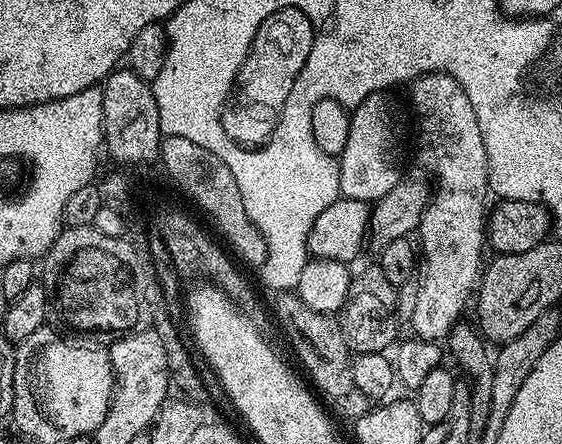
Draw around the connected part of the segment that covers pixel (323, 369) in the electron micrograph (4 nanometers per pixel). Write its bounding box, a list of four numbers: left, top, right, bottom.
[275,295,373,419]

